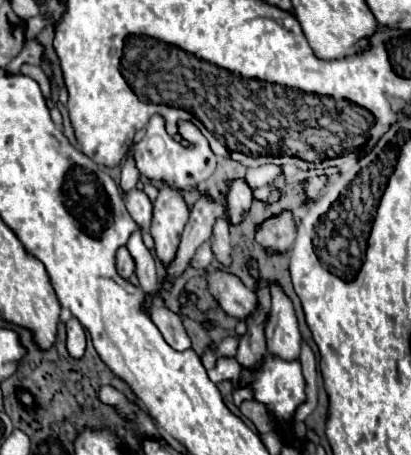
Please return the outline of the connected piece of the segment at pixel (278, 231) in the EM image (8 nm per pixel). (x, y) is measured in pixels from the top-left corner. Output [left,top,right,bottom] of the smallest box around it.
[257,213,295,251]

